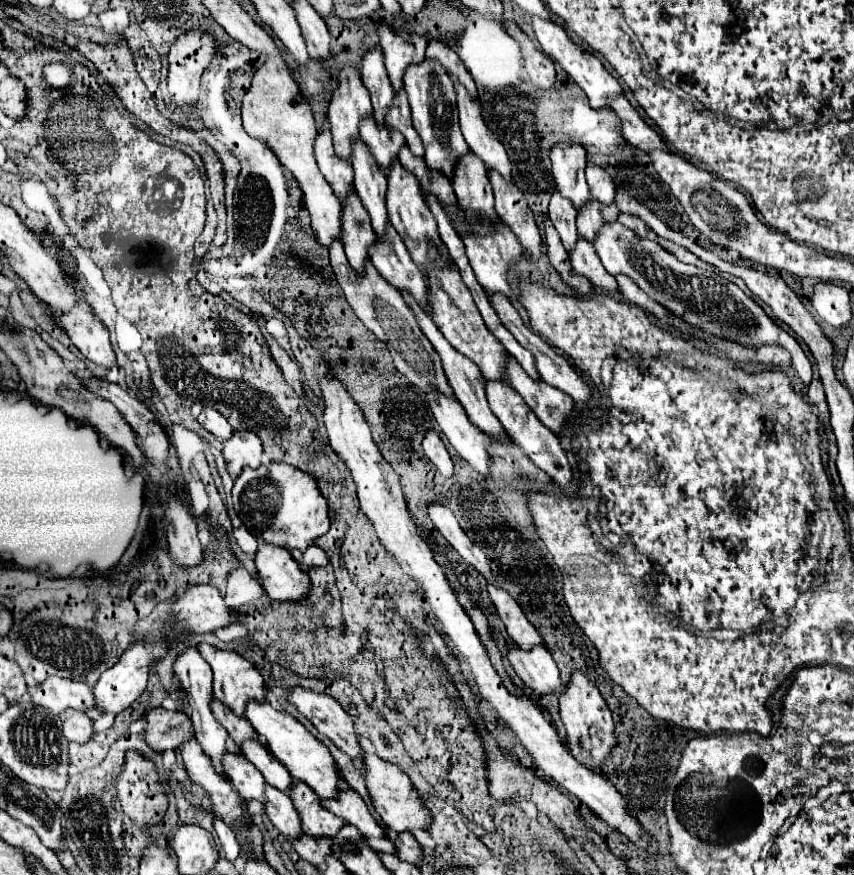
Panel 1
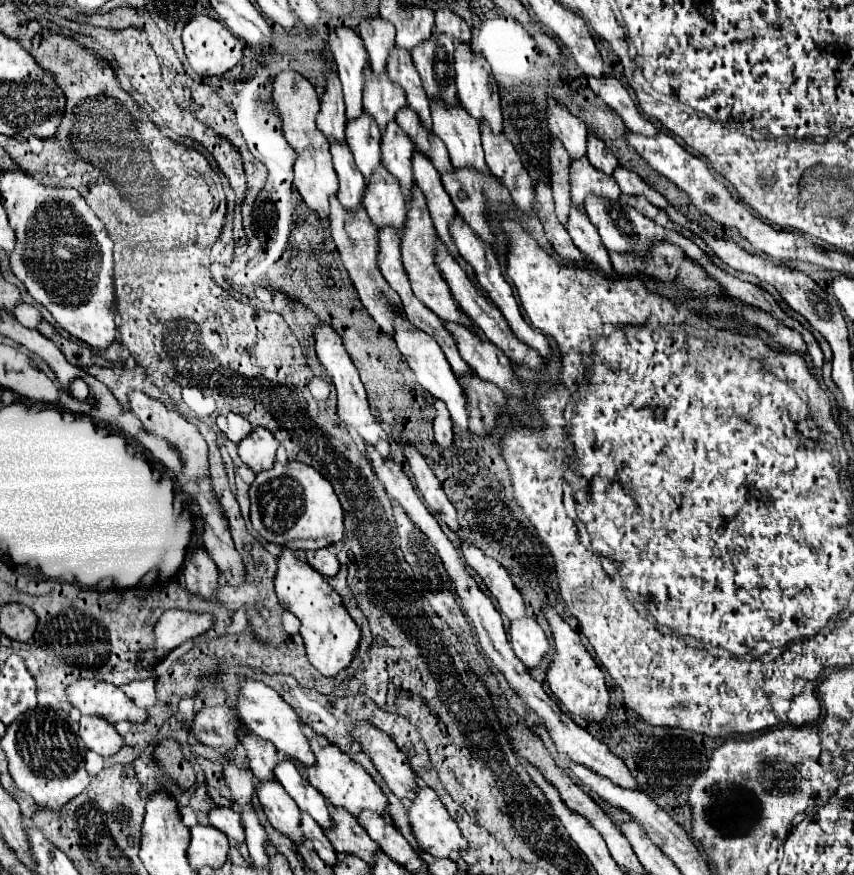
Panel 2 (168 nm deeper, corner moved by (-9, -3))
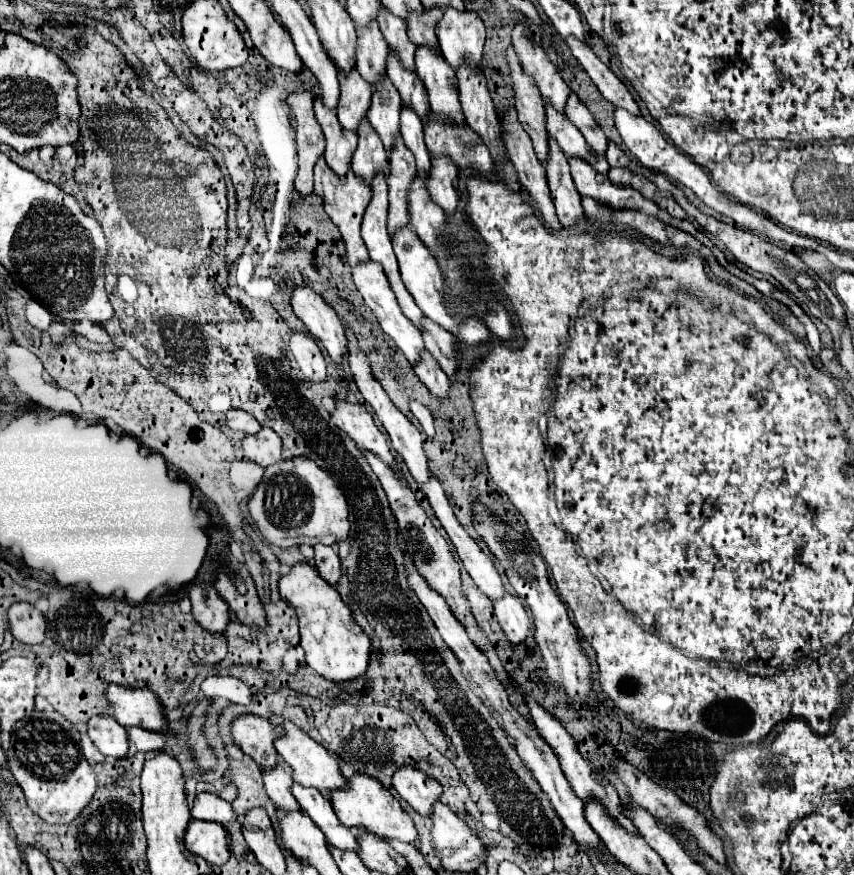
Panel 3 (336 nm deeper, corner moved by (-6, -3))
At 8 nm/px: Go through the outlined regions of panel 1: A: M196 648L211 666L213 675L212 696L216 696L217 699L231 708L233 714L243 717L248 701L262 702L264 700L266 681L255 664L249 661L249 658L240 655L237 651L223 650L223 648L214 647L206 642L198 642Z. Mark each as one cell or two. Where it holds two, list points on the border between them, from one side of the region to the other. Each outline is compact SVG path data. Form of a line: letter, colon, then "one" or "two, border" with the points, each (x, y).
A: one

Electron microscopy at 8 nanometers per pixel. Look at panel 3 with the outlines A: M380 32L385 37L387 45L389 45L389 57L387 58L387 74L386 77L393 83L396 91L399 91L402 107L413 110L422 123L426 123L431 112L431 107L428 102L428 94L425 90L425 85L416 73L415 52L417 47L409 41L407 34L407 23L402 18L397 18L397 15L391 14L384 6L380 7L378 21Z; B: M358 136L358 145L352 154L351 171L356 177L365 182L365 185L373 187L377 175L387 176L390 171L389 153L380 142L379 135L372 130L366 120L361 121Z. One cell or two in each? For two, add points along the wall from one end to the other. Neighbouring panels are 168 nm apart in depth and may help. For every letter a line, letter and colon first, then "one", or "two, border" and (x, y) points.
A: two, border (390, 53), (394, 55), (403, 67), (415, 71)
B: one

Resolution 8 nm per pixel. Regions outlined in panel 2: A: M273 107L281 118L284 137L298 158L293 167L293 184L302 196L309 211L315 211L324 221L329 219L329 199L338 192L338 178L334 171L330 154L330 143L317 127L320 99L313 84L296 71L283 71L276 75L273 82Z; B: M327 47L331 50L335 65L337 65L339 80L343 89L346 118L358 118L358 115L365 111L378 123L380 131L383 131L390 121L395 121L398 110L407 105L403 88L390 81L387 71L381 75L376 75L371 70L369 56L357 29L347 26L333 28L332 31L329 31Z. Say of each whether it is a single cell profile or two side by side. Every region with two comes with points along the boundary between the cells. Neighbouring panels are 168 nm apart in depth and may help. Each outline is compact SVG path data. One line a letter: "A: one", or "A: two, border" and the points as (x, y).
A: one
B: two, border (368, 62), (362, 70), (364, 79), (364, 87), (362, 89), (363, 110)

